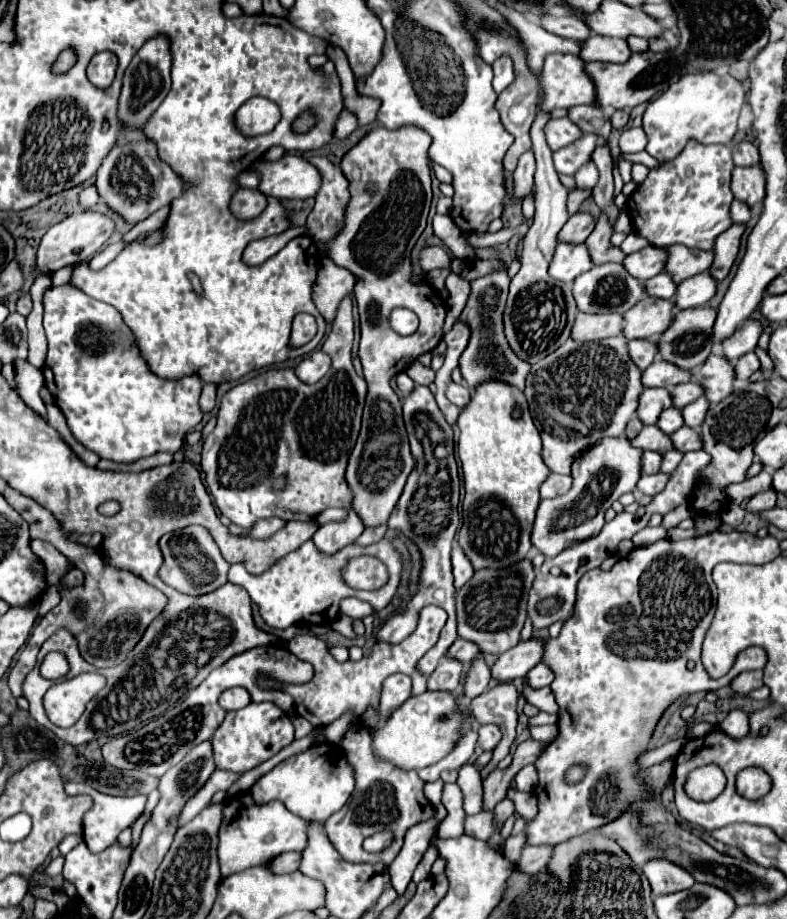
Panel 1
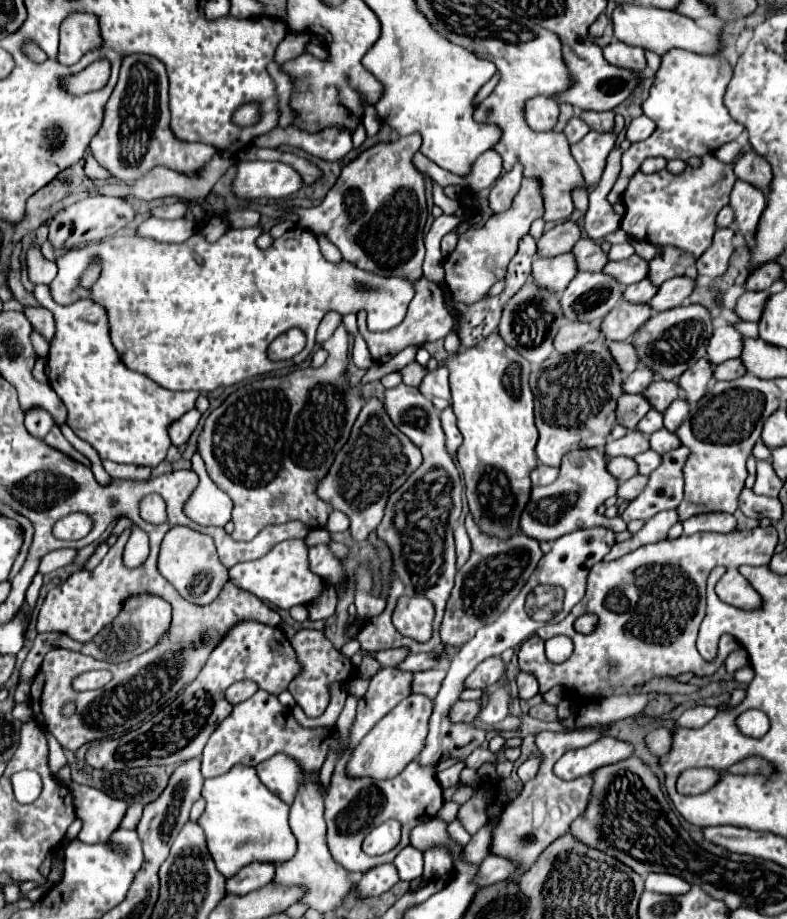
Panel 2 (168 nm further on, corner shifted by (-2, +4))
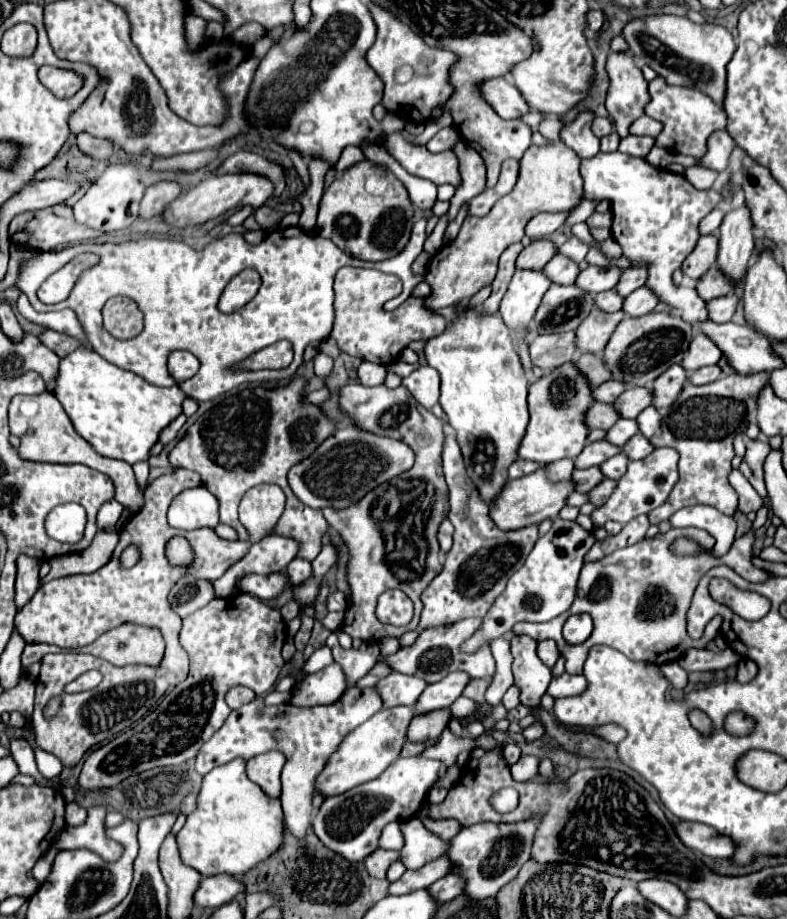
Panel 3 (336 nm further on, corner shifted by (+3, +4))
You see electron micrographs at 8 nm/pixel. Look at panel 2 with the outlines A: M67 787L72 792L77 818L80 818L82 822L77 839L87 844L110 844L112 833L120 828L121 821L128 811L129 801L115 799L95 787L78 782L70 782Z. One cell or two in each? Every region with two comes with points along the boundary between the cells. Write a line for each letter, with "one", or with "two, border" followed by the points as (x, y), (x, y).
A: one

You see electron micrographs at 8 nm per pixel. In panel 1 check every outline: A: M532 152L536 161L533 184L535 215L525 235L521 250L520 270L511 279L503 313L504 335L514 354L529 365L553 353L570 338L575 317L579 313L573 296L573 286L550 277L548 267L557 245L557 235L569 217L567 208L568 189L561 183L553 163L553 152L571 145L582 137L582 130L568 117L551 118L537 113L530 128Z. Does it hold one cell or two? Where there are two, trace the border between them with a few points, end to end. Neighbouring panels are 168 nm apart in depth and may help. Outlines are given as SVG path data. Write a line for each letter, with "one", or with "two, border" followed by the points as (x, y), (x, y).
A: two, border (550, 117), (543, 127), (543, 133), (547, 147), (552, 152)

